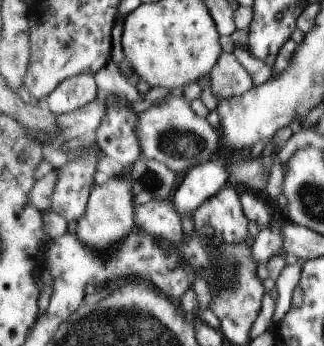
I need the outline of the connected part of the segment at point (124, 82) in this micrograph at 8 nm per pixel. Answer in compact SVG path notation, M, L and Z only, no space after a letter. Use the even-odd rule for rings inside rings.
M110 61L93 76L94 80L96 80L96 86L98 86L98 94L96 96L114 94L124 97L132 103L141 101L140 95L143 88L136 82L131 82L121 75L116 62Z

